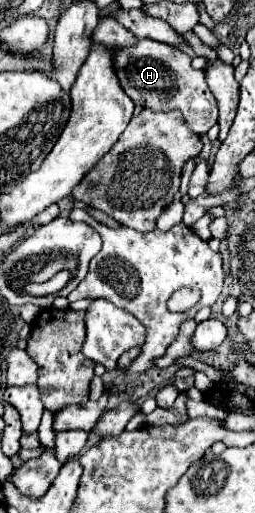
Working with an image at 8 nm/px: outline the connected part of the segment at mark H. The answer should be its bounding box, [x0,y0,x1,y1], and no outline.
[113,38,217,136]

